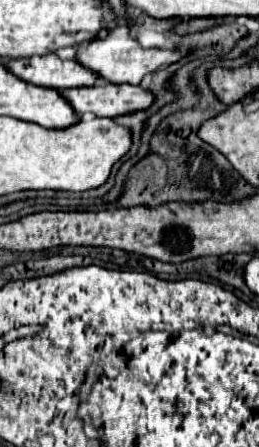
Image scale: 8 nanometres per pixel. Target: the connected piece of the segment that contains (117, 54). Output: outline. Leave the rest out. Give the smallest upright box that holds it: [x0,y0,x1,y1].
[76,23,190,85]

